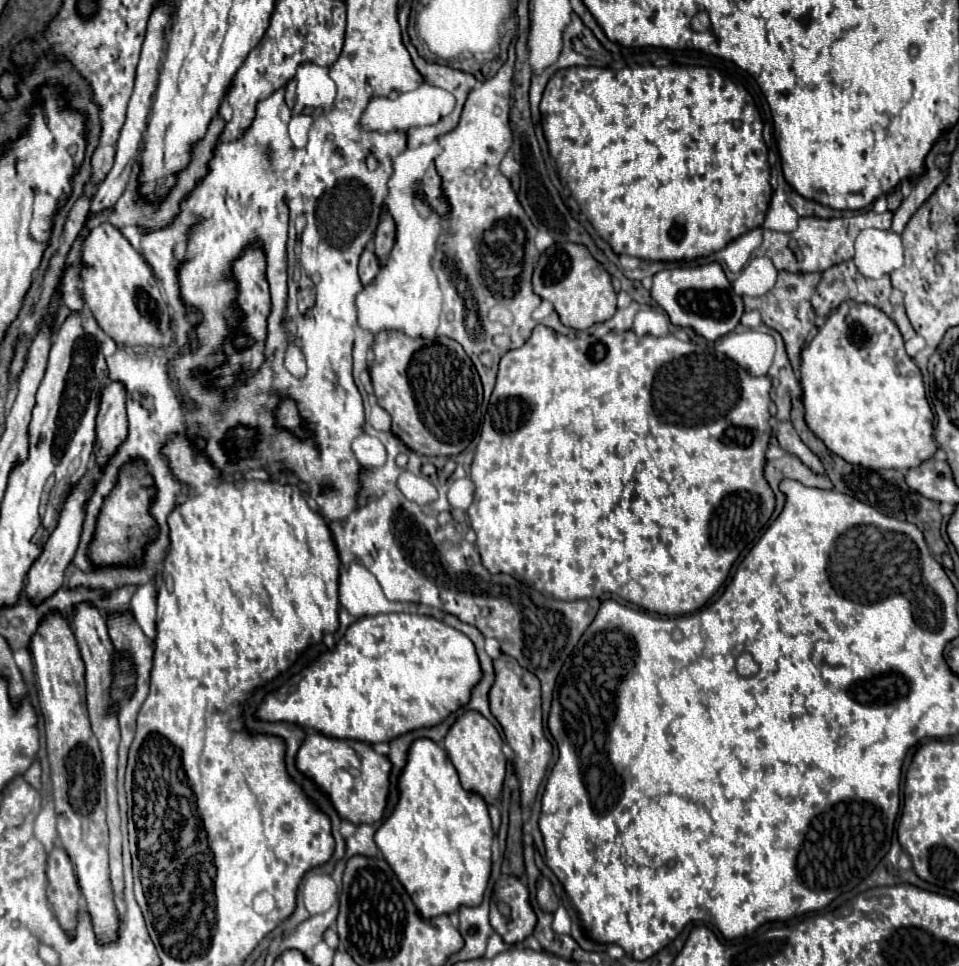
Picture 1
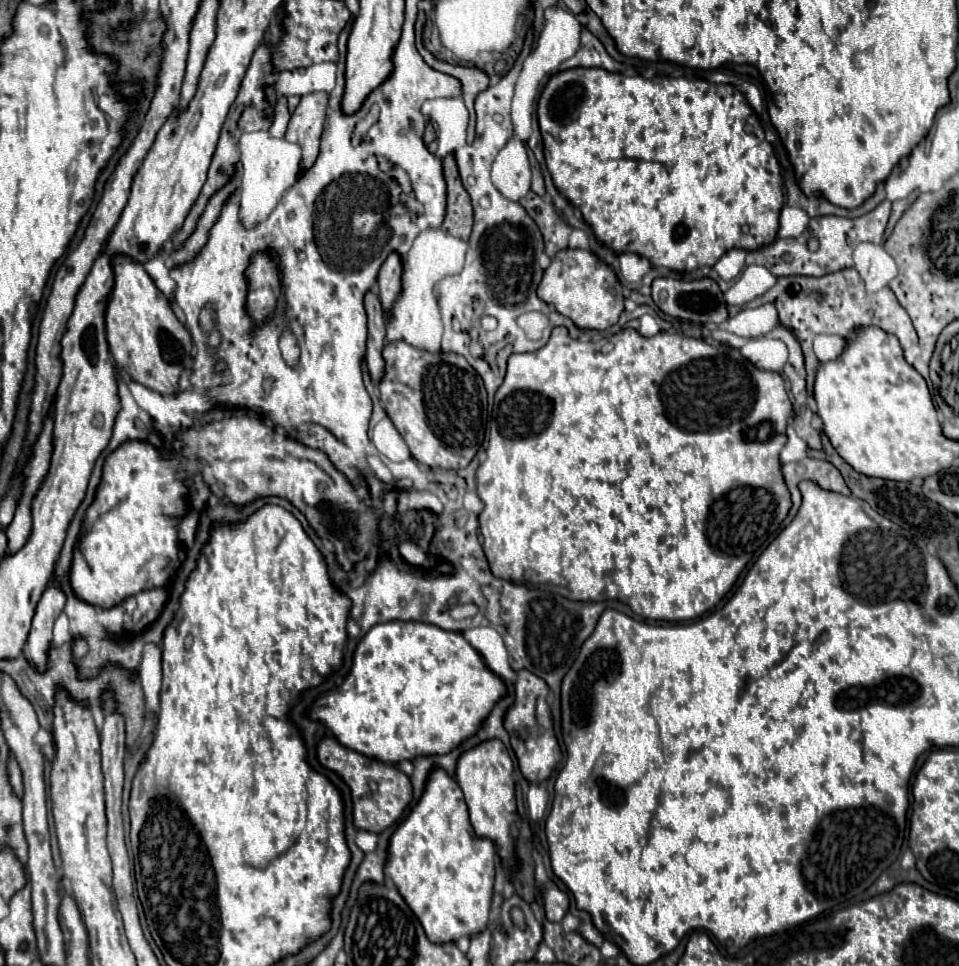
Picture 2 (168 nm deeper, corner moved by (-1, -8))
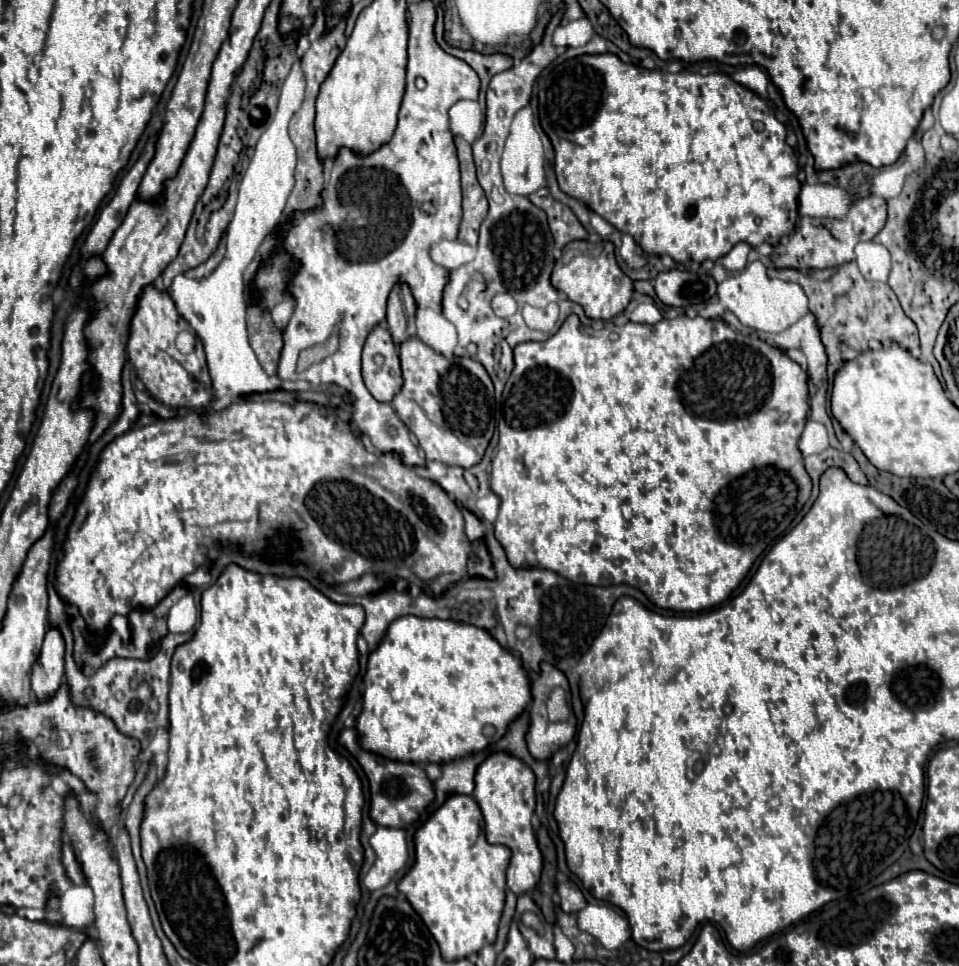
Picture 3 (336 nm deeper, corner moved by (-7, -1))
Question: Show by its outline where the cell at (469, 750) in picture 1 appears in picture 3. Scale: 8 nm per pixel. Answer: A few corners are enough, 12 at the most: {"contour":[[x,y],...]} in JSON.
{"contour":[[500,751],[476,769],[486,839],[512,851],[514,893],[536,887],[534,773]]}

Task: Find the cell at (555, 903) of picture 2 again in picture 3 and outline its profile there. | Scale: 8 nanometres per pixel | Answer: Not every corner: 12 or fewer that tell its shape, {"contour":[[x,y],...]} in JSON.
{"contour":[[572,881],[558,883],[564,913],[586,907],[584,895]]}

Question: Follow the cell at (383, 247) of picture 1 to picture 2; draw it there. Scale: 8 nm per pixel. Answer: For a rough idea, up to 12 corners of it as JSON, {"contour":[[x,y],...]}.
{"contour":[[394,252],[378,274],[380,302],[390,314],[402,288],[402,262]]}

